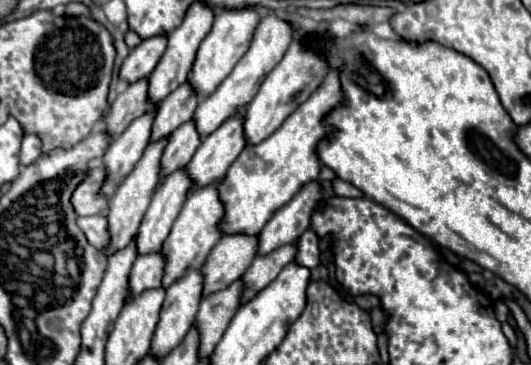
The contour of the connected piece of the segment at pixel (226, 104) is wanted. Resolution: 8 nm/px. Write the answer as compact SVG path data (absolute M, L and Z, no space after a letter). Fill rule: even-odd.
M267 16L259 22L245 56L237 62L237 66L231 70L231 74L217 86L217 90L197 104L193 120L195 120L195 130L199 132L201 138L215 132L225 120L235 116L239 110L243 110L255 98L259 84L263 84L267 72L271 72L271 68L275 68L275 64L279 64L281 56L285 54L285 50L291 44L291 40L293 40L293 30L285 20L281 20L277 16Z

